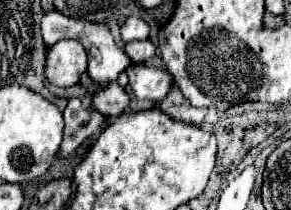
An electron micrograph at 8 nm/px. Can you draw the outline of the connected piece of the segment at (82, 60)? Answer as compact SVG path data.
M61 40L47 52L45 76L53 86L75 86L87 72L87 52L77 40Z

